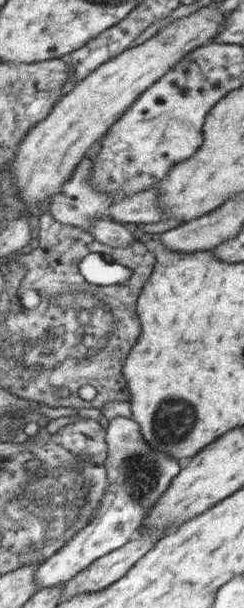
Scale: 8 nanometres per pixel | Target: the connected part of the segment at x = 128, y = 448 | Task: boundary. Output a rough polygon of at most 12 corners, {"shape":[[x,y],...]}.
{"shape":[[133,418],[107,426],[101,507],[35,576],[72,580],[128,545],[183,469]]}

